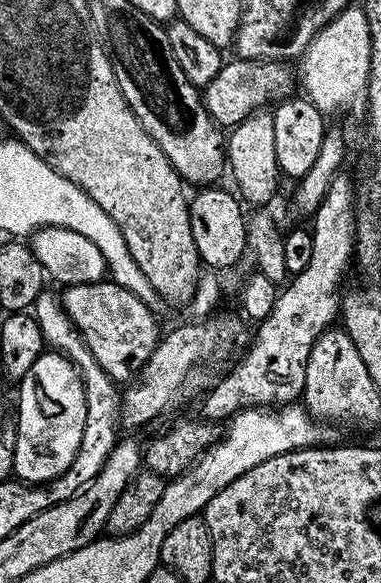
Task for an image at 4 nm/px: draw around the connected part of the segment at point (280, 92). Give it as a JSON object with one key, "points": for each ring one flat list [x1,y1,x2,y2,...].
{"points":[[278,59,233,60,227,60,216,79,212,79,212,83,201,90,202,102,206,104,208,115,219,127,239,125,244,119,248,119,248,115,257,113,263,107,285,101,295,92,296,73,286,66,289,64]]}

